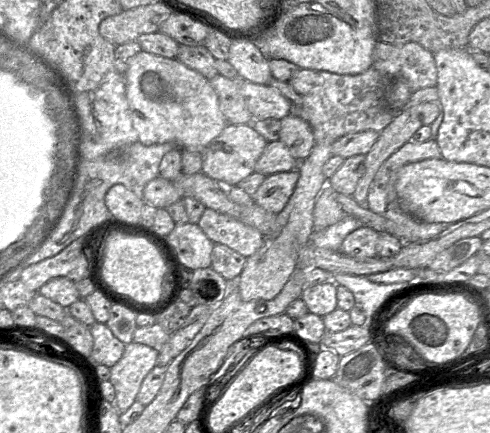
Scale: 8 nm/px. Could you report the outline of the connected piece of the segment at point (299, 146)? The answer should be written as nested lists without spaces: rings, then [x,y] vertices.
[[[289,114],[280,121],[279,140],[299,162],[306,159],[315,146],[312,127],[298,115]]]

